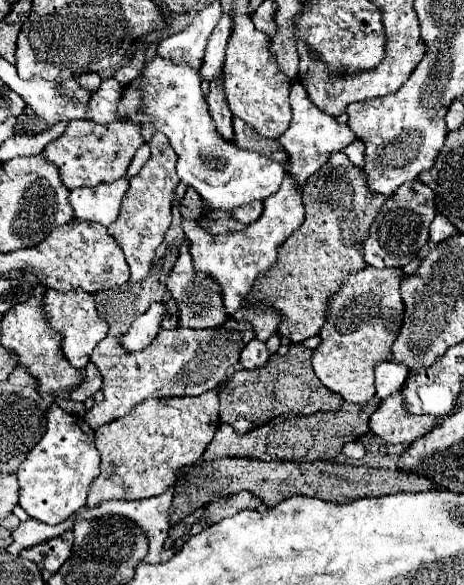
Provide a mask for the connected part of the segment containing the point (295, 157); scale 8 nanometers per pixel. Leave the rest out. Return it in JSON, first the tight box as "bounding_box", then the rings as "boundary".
{"bounding_box":[278,81,356,185],"boundary":[[[298,81],[292,83],[290,105],[292,105],[294,117],[290,121],[288,131],[284,135],[280,135],[278,141],[290,155],[288,171],[296,177],[296,181],[300,185],[304,185],[306,179],[326,163],[330,153],[346,149],[352,141],[356,141],[356,135],[350,131],[350,127],[346,123],[338,123],[336,117],[326,115],[324,111],[318,111],[318,107],[314,107],[314,103],[310,103],[310,99],[306,99],[306,91],[302,91],[302,85]]]}

